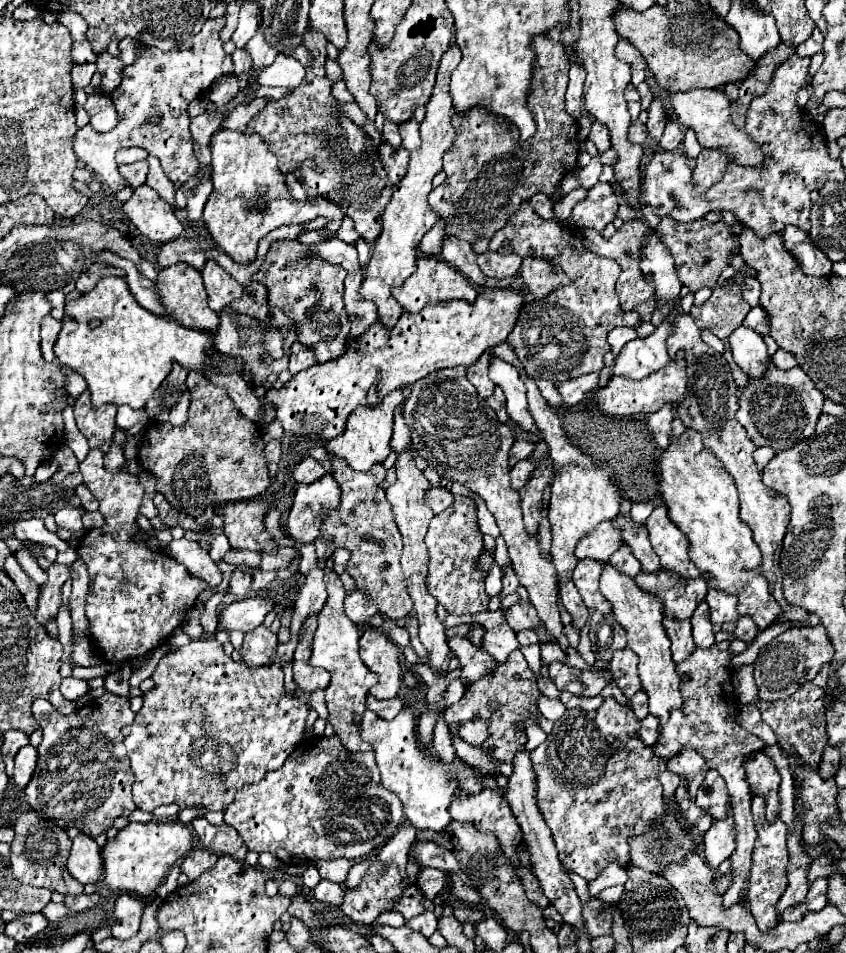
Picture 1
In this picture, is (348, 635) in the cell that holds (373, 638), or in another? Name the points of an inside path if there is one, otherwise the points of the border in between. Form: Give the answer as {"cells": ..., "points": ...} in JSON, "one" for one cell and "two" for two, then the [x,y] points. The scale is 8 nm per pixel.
{"cells":"two","points":[[362,629],[359,640],[360,657],[364,660],[366,667],[377,673],[379,677],[379,681],[370,689],[369,695]]}

